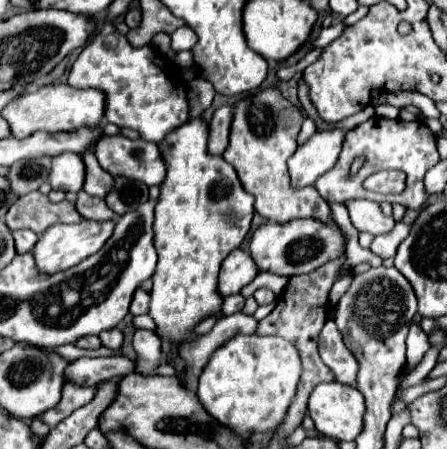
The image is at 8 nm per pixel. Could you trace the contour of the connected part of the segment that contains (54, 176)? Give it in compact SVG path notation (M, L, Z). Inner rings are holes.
M61 153L55 157L49 185L61 191L79 191L85 181L85 165L77 153Z

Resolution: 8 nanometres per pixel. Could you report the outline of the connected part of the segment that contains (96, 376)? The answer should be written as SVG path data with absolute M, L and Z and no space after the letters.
M113 355L113 357L79 357L69 361L67 371L65 371L65 381L83 385L83 387L95 387L101 381L107 381L117 375L127 375L133 373L135 361L123 357L123 355Z

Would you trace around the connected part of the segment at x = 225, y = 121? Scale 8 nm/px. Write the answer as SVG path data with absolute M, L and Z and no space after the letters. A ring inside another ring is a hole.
M219 107L213 113L213 117L209 121L209 139L207 139L209 155L221 155L227 149L231 117L233 117L233 109L231 107Z

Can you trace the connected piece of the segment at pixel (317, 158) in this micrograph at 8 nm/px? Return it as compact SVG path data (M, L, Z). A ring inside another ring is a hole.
M323 131L315 133L305 145L297 147L289 159L291 185L295 189L313 185L323 173L327 173L339 159L345 131Z

